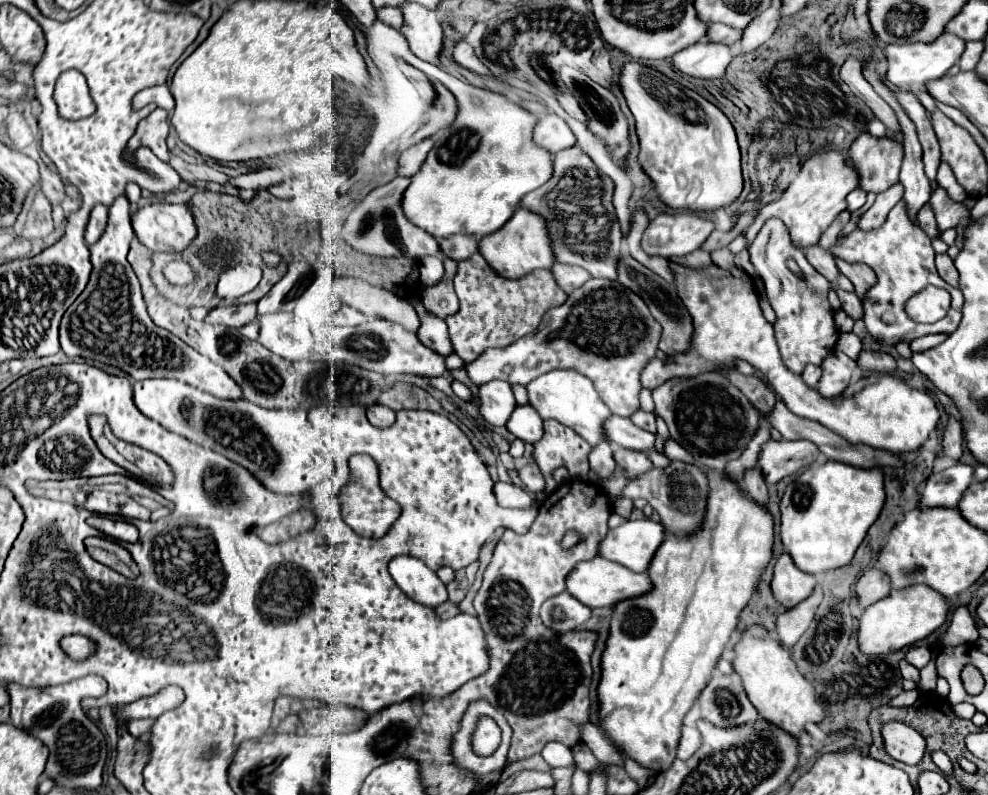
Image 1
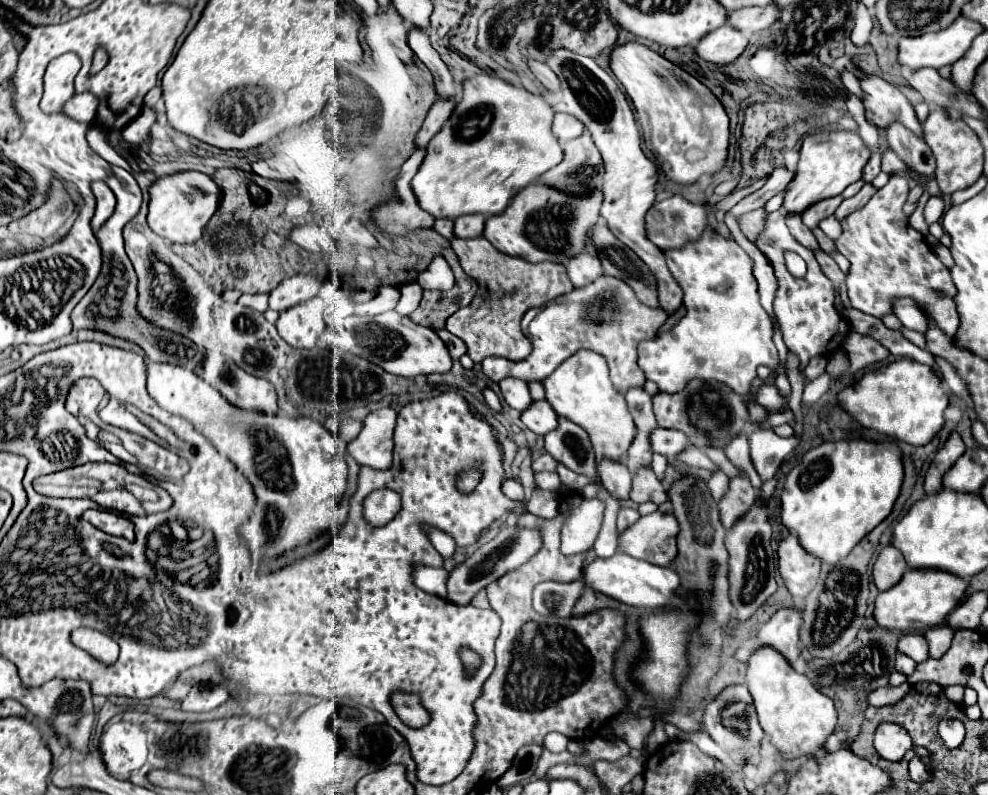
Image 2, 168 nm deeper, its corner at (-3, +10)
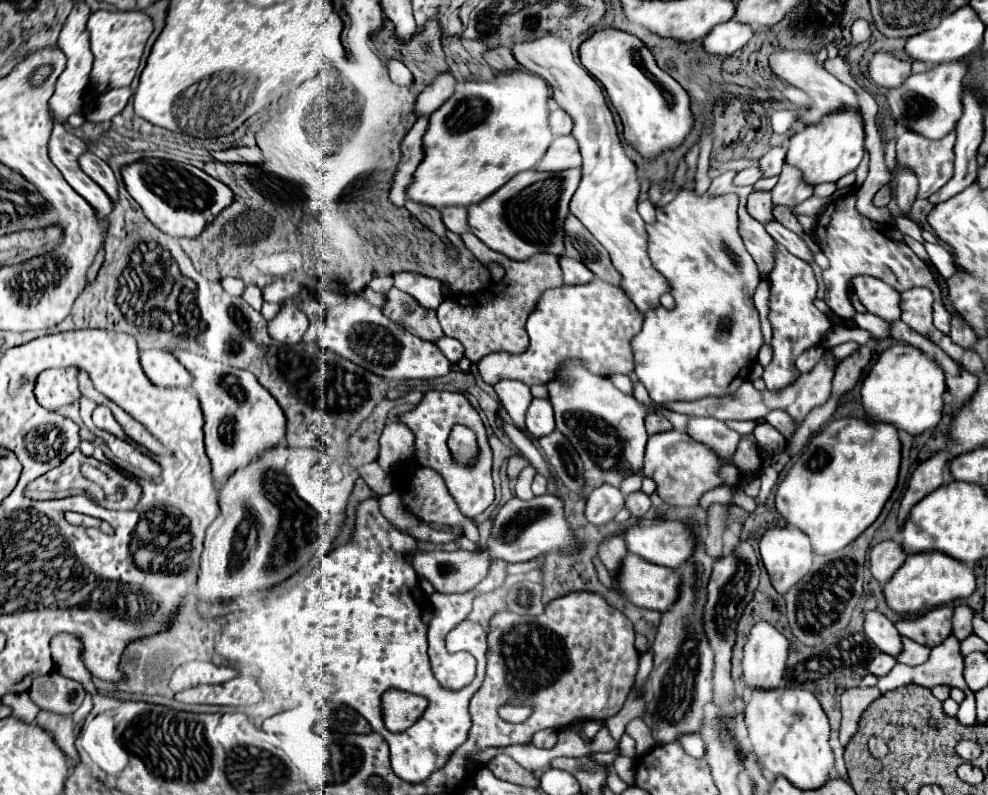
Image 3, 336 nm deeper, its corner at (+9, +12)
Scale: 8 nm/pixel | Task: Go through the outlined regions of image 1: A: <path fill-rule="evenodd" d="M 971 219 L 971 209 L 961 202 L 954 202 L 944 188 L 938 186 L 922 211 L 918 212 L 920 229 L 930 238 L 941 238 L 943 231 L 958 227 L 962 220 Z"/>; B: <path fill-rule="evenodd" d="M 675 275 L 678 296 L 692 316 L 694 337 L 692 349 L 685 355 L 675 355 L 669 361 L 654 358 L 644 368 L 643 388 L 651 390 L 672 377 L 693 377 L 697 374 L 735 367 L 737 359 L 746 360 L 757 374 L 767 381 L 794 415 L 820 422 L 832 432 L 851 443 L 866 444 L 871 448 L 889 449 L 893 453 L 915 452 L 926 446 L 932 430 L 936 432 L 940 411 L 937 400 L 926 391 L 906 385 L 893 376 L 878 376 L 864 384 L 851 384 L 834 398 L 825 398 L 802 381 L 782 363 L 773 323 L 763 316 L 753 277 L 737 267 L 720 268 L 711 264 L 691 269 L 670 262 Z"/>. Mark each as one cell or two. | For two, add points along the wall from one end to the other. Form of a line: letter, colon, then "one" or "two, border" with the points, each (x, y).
A: two, border (929, 203), (937, 226), (942, 231)
B: one

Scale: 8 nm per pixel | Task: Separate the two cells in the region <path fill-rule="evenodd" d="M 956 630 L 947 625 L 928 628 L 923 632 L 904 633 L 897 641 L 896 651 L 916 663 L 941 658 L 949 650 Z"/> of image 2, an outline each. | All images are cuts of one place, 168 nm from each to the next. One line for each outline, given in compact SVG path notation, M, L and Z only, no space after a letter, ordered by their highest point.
M939 625L924 630L922 636L925 638L926 645L928 645L929 659L938 659L946 654L955 633L956 630L949 629L947 625Z
M922 632L904 633L897 641L896 651L912 658L916 663L929 659L928 645Z

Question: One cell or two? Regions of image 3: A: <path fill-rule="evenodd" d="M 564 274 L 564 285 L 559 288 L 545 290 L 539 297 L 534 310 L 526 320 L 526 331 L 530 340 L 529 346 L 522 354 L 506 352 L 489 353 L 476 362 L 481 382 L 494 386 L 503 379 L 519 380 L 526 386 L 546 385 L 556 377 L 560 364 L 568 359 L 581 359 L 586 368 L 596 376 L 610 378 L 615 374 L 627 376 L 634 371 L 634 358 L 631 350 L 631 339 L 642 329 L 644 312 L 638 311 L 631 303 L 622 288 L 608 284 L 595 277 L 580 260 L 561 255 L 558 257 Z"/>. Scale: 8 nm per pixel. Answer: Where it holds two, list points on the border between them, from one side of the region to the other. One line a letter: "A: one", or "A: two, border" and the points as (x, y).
A: two, border (595, 277), (587, 283), (564, 285)

